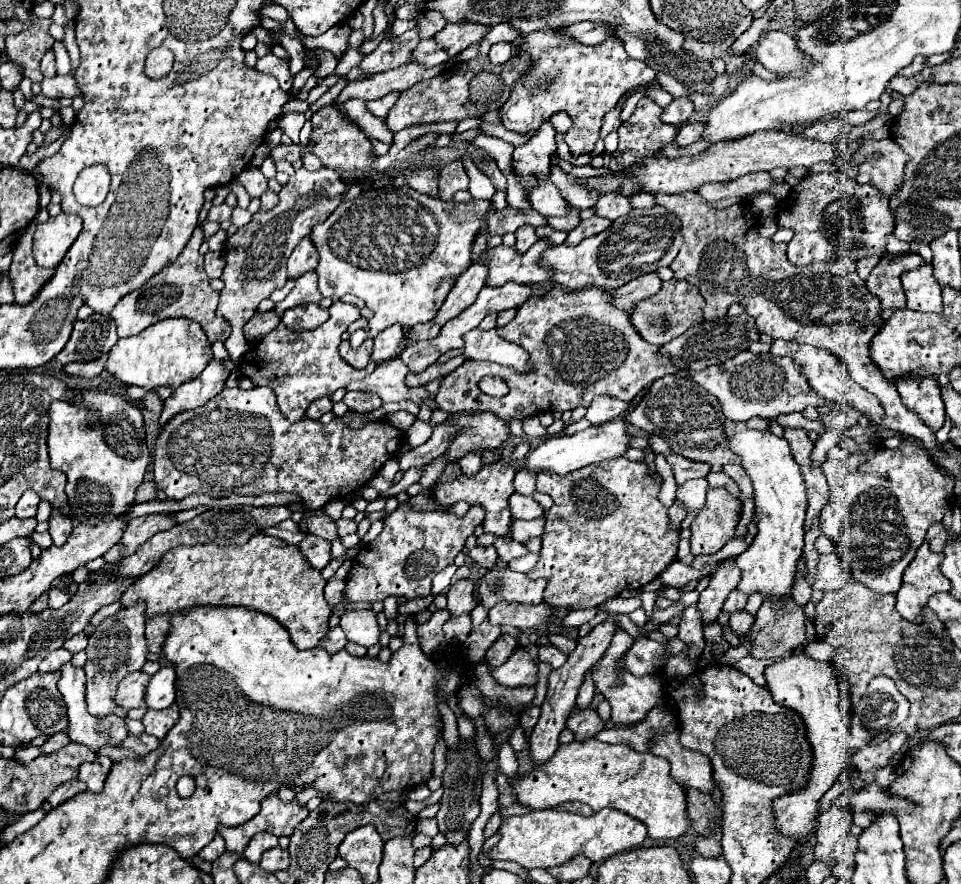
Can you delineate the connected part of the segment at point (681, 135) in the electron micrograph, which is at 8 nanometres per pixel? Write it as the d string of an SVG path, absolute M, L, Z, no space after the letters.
M692 121L692 123L684 123L680 129L678 129L678 135L676 135L676 143L680 147L688 147L696 141L696 137L700 137L700 129L704 129L704 125L700 121Z

